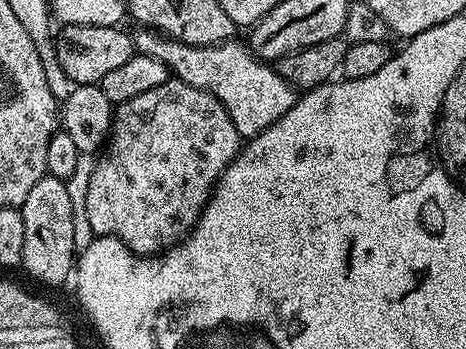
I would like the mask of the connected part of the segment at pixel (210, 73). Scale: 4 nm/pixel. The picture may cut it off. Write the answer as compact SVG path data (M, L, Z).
M145 27L137 31L139 33L133 34L135 50L143 57L160 59L160 63L164 63L164 67L168 67L177 80L200 87L220 99L239 138L249 139L260 135L260 131L272 127L272 123L276 123L294 106L294 86L282 78L273 64L259 61L238 39L222 41L219 45L189 45Z

